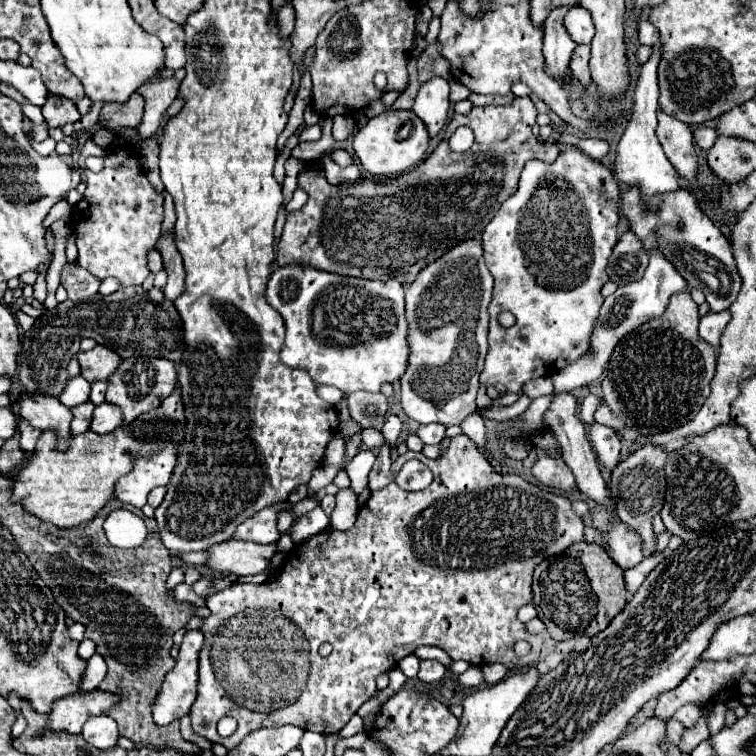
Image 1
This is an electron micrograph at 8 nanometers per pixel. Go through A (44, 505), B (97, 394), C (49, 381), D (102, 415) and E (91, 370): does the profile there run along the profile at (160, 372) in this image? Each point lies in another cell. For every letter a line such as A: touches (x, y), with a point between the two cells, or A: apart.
A: touches (151, 408)
B: touches (105, 391)
C: touches (152, 356)
D: touches (119, 409)
E: touches (115, 370)

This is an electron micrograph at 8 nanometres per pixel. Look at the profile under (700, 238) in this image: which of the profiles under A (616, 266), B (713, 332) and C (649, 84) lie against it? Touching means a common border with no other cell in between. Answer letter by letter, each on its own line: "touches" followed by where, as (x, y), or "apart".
A: touches (639, 239)
B: touches (720, 310)
C: touches (639, 192)

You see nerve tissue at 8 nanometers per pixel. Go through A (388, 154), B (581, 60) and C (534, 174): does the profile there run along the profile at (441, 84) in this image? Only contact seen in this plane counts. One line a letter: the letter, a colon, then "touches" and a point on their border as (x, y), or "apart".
A: touches (422, 122)
B: apart
C: apart

